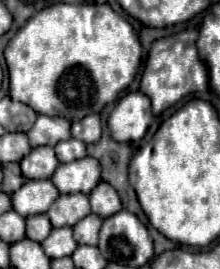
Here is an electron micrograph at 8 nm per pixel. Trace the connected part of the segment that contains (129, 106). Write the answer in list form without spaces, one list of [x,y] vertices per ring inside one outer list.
[[[128,92],[114,106],[108,128],[116,142],[142,140],[152,122],[150,100],[142,92]]]

